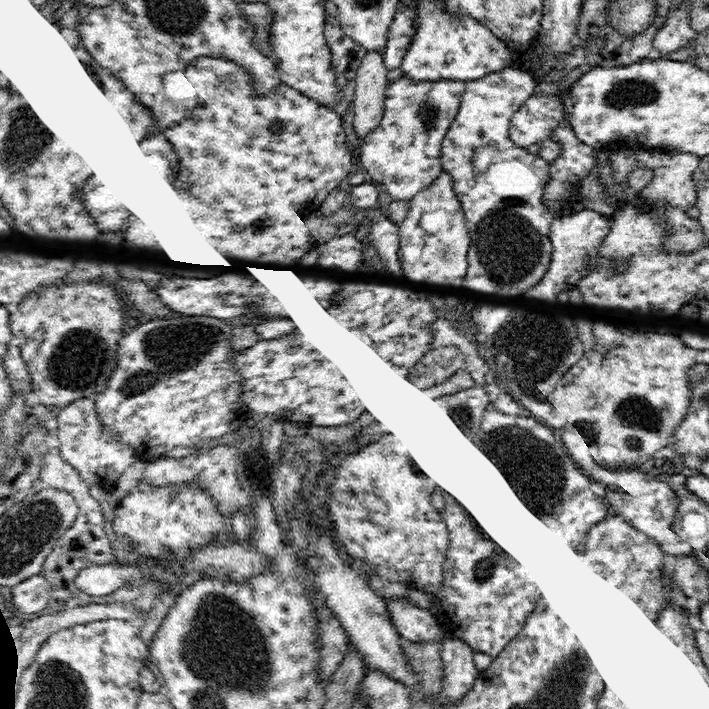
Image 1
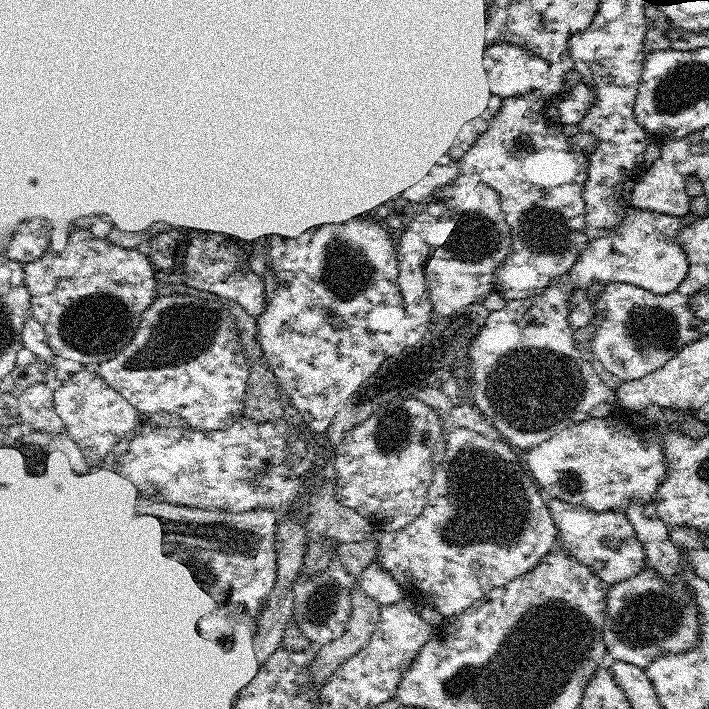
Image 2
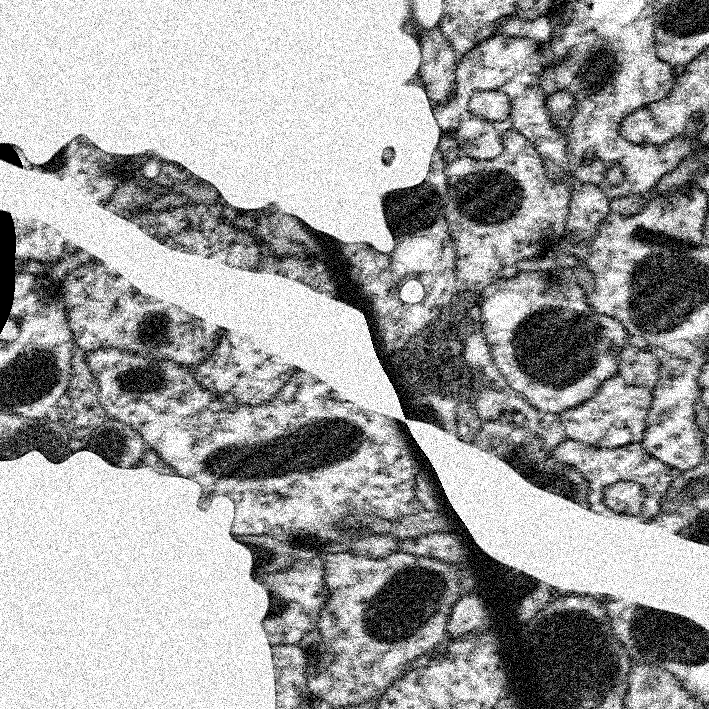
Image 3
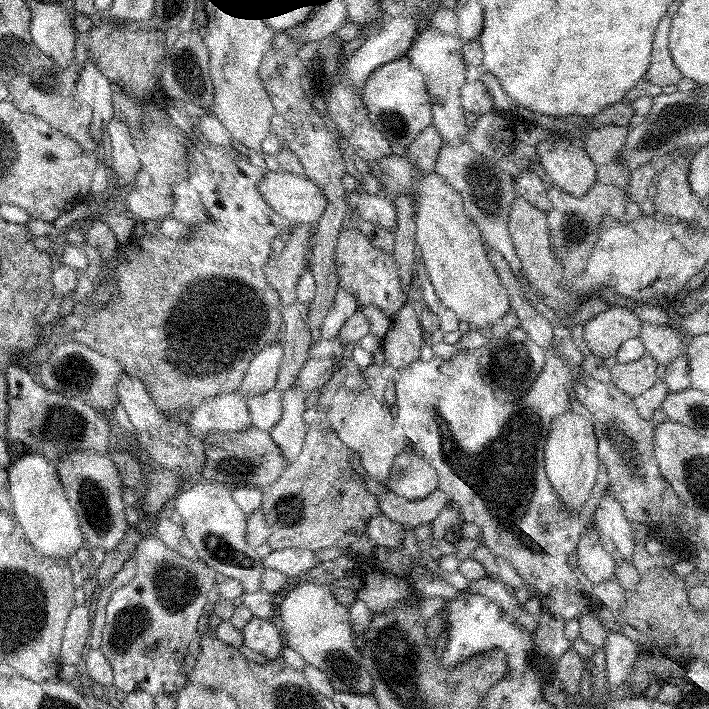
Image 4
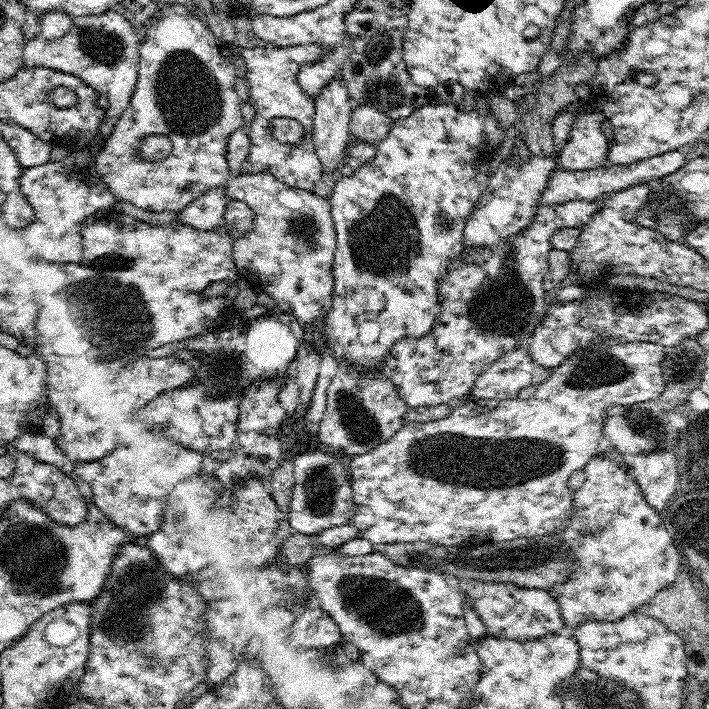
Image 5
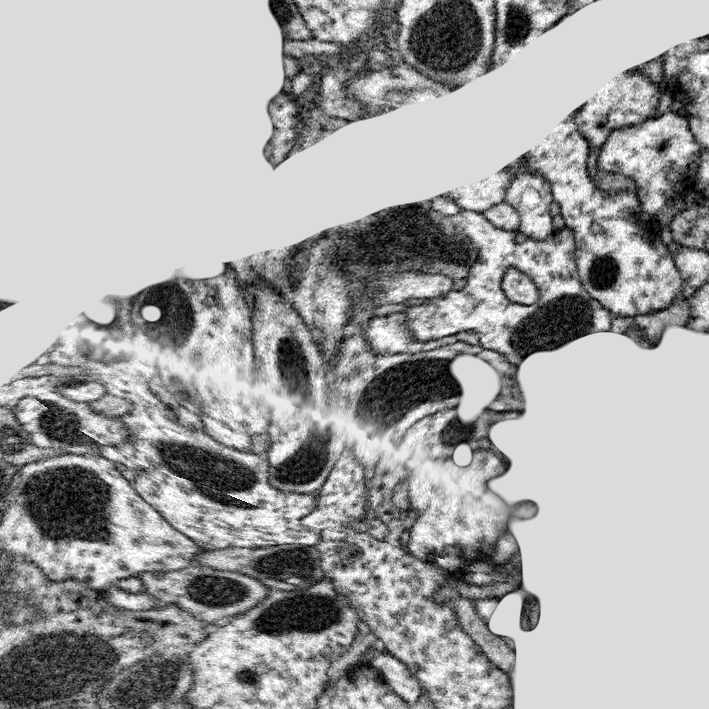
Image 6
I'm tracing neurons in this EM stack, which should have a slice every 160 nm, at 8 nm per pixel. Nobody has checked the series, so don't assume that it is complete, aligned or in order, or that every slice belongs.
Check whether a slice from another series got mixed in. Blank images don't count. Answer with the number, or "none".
4

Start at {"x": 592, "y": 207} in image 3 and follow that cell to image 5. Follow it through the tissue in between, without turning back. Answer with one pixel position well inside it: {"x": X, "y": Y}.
{"x": 205, "y": 212}

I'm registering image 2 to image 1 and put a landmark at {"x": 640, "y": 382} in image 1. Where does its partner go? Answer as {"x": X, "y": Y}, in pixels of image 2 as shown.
{"x": 647, "y": 443}

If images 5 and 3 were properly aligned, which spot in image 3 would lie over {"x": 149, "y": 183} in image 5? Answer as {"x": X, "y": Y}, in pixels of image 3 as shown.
{"x": 636, "y": 159}

